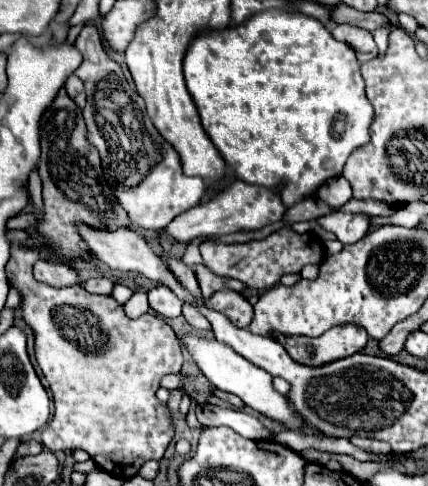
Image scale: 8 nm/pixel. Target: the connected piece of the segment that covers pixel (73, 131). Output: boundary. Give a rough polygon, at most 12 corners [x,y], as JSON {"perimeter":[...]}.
{"perimeter":[[57,93],[39,123],[39,233],[87,255],[75,221],[129,227],[81,109]]}

